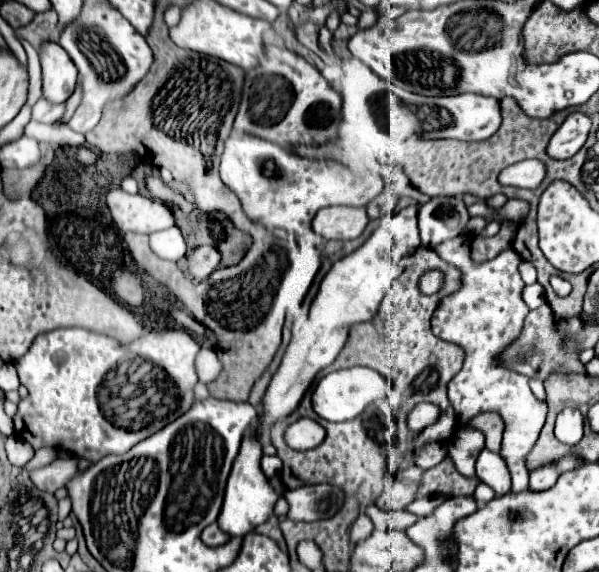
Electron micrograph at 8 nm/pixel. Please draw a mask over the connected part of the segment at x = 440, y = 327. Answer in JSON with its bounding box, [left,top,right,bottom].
[432,234,546,492]

